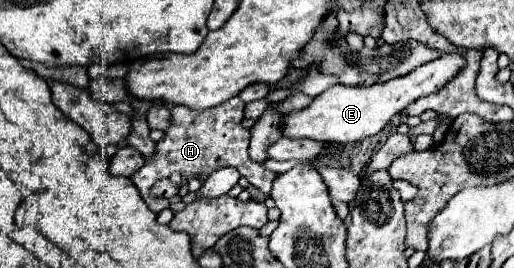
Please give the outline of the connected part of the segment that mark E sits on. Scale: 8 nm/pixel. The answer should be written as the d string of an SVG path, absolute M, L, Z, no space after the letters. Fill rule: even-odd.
M458 52L442 54L438 60L432 60L416 70L392 78L388 82L380 82L374 86L344 86L336 84L326 92L318 94L314 102L304 110L294 110L284 118L284 136L292 138L310 138L322 142L358 142L366 136L378 134L394 114L400 114L414 100L434 94L442 90L462 68L466 66L466 58Z

